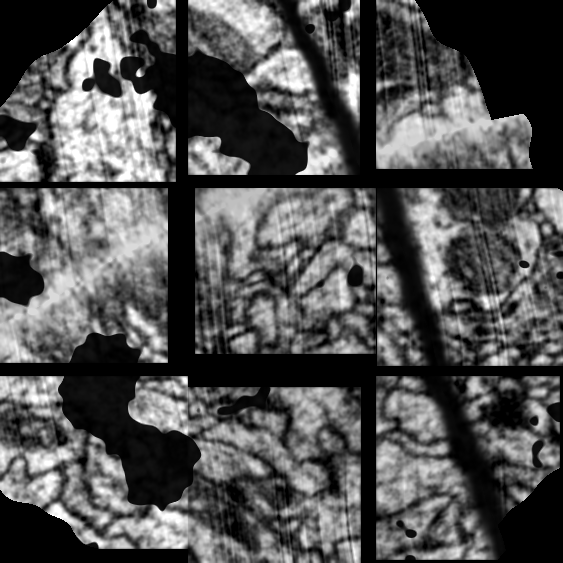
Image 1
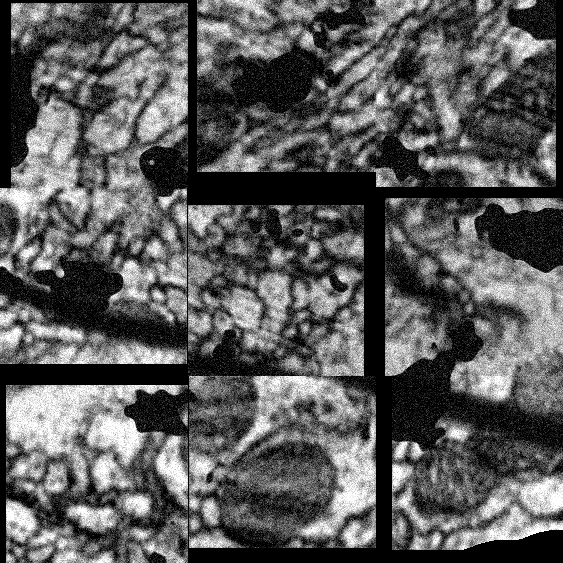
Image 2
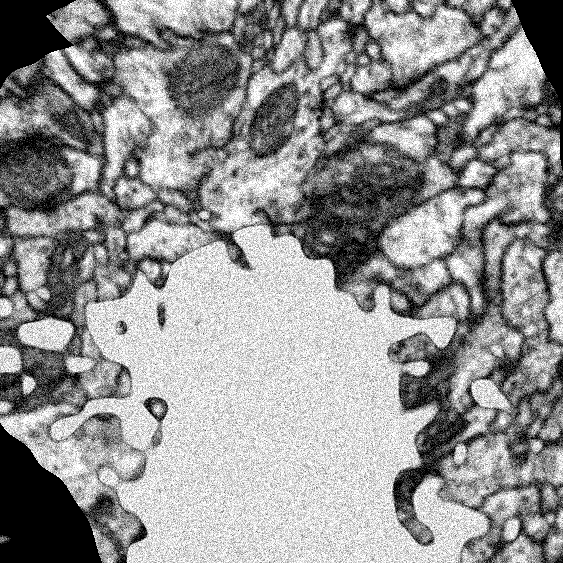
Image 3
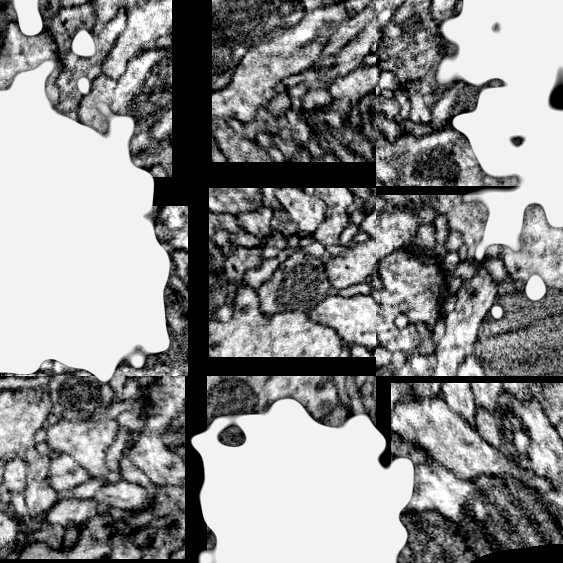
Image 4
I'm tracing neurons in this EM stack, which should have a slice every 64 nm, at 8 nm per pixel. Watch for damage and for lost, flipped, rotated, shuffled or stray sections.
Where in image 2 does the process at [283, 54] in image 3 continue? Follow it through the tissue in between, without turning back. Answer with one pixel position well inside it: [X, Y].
[140, 506]

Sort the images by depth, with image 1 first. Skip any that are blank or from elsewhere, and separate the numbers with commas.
1, 2, 4, 3

